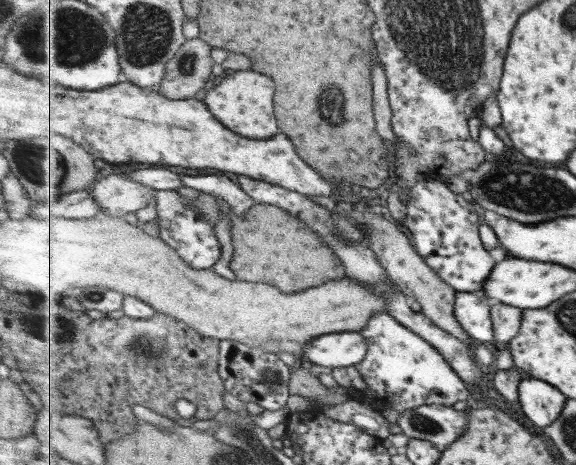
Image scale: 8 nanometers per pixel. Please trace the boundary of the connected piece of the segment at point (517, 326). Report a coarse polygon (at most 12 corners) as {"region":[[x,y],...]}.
{"region":[[492,302],[494,342],[508,345],[519,335],[523,310]]}

